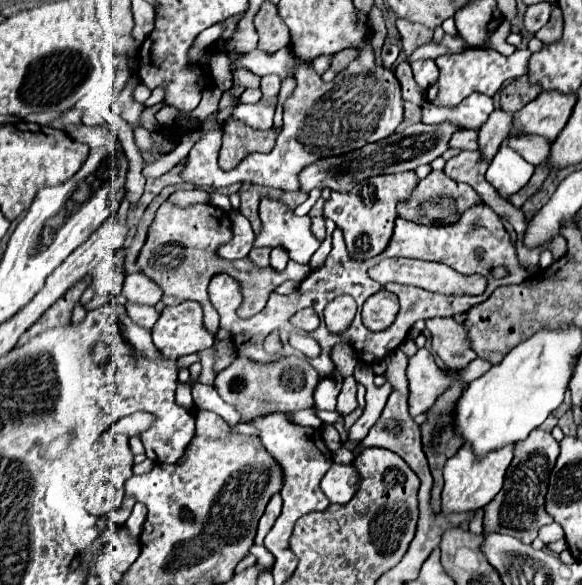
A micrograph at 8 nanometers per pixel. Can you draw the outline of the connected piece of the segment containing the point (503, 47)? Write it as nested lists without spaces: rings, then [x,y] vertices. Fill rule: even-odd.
[[[502,20],[500,26],[494,30],[494,34],[490,36],[490,40],[486,42],[484,48],[496,50],[496,52],[500,52],[502,56],[510,56],[516,48],[506,42],[506,36],[508,36],[508,34],[510,34],[510,22],[508,22],[508,20]]]

